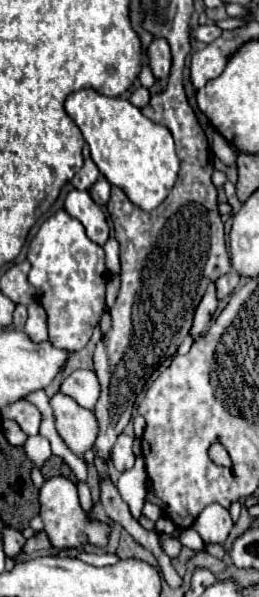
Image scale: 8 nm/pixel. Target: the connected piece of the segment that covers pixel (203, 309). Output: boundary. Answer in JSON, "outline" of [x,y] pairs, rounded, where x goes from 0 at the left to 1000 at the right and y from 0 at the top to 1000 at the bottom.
{"outline":[[[819,472],[819,476],[795,482],[788,499],[772,503],[772,509],[764,509],[764,516],[757,516],[749,543],[741,543],[741,553],[734,553],[734,559],[741,559],[749,566],[764,566],[764,563],[795,553],[795,546],[811,543],[819,526],[826,526],[834,516],[842,516],[842,499],[834,499],[834,479],[826,479],[826,472]]]}

